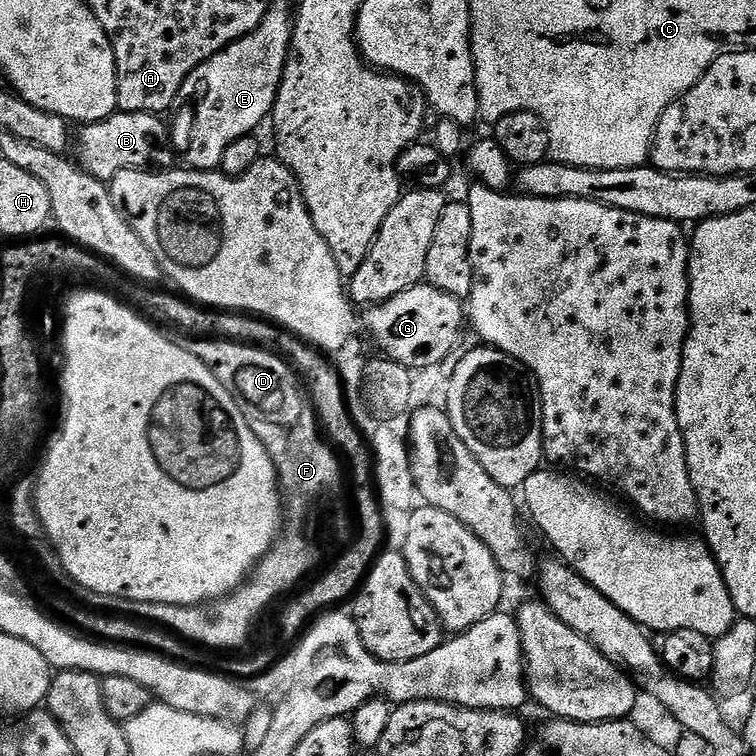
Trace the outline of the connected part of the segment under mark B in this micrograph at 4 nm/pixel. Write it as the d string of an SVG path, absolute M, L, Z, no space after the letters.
M115 111L105 120L86 124L74 136L75 159L86 174L110 182L122 170L168 170L173 167L174 149L169 125L159 115L150 112Z

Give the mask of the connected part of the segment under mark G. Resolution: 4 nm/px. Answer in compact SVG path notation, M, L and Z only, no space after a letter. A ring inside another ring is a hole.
M426 282L415 284L402 294L394 294L381 304L371 305L363 313L362 324L372 331L376 344L383 355L408 369L422 366L438 366L466 328L466 308L450 294L430 286Z

